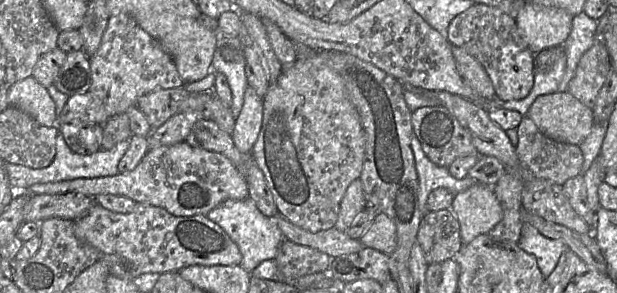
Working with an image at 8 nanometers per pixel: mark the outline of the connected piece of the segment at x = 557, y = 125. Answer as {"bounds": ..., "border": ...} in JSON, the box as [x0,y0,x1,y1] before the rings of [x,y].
{"bounds":[526,91,594,146],"border":[[[567,91],[537,97],[526,116],[547,137],[577,146],[584,142],[594,125],[592,109]]]}

